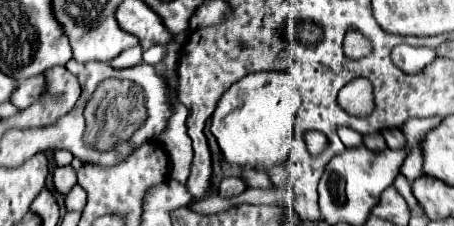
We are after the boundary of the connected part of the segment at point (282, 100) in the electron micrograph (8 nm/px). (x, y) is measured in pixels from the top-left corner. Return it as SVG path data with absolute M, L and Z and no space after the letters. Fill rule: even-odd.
M286 71L252 73L222 95L210 119L210 131L230 165L268 173L274 165L282 165L288 159L294 117L300 105L302 95Z

